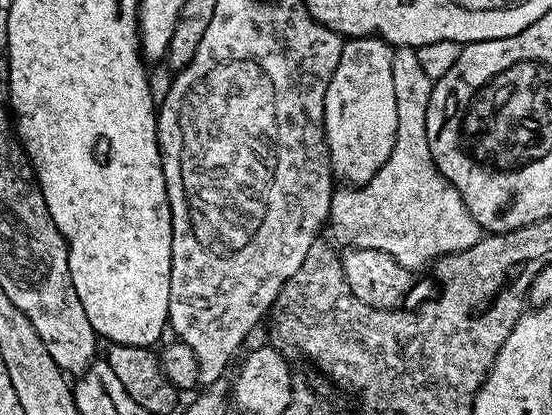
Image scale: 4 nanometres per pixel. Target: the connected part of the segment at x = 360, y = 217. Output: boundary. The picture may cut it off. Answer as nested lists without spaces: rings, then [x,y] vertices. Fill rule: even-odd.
[[[458,41],[429,43],[416,50],[406,47],[394,50],[392,73],[397,101],[396,143],[388,161],[368,182],[358,187],[348,188],[348,193],[336,192],[332,196],[329,225],[330,228],[335,228],[334,240],[340,246],[352,249],[374,247],[377,251],[391,254],[393,259],[397,259],[397,263],[413,271],[422,261],[429,260],[430,262],[432,259],[445,257],[449,253],[460,253],[473,247],[479,241],[481,230],[477,219],[469,215],[469,207],[465,207],[457,187],[450,185],[439,174],[439,168],[433,163],[429,143],[423,131],[423,115],[429,107],[432,84],[439,81],[441,75],[445,75],[445,71],[453,67],[453,63],[457,63],[462,50],[463,45]]]

